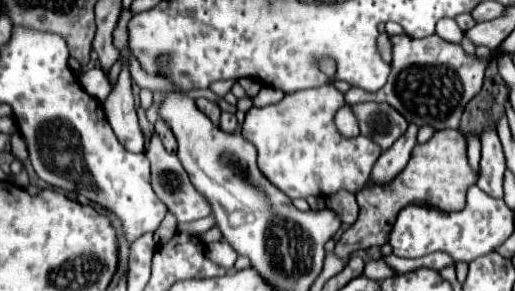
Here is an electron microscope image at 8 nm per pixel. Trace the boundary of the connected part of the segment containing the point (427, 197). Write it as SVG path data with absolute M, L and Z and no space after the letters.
M439 130L425 144L417 144L413 148L411 160L405 170L385 188L365 186L359 190L359 218L353 226L349 226L339 238L333 254L349 262L351 252L365 250L369 246L381 246L387 242L387 234L393 228L393 222L403 206L409 204L429 204L431 208L443 212L455 212L465 208L465 192L479 178L479 170L473 170L467 160L467 140L459 130Z

